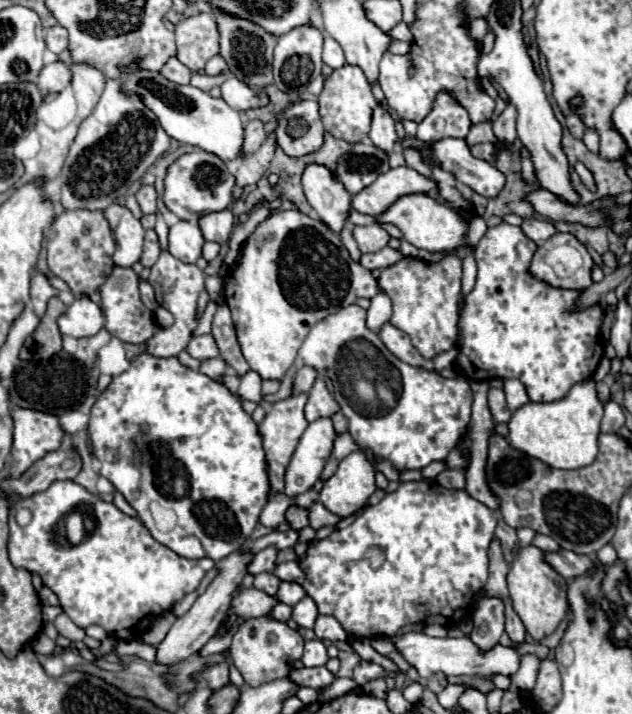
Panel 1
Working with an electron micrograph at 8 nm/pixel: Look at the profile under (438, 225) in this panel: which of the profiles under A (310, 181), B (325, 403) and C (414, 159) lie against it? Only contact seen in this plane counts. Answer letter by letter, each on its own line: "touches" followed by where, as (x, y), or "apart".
A: touches (348, 217)
B: apart
C: apart

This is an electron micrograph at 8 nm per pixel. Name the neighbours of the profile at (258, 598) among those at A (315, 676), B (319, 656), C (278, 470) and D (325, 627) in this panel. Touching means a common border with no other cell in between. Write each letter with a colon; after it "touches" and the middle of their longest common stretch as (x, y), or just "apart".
A: apart
B: apart
C: apart
D: apart

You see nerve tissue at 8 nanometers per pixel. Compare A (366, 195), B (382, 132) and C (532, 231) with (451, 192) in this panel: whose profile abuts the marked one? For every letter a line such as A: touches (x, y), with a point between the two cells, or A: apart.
A: touches (436, 184)
B: apart
C: apart

